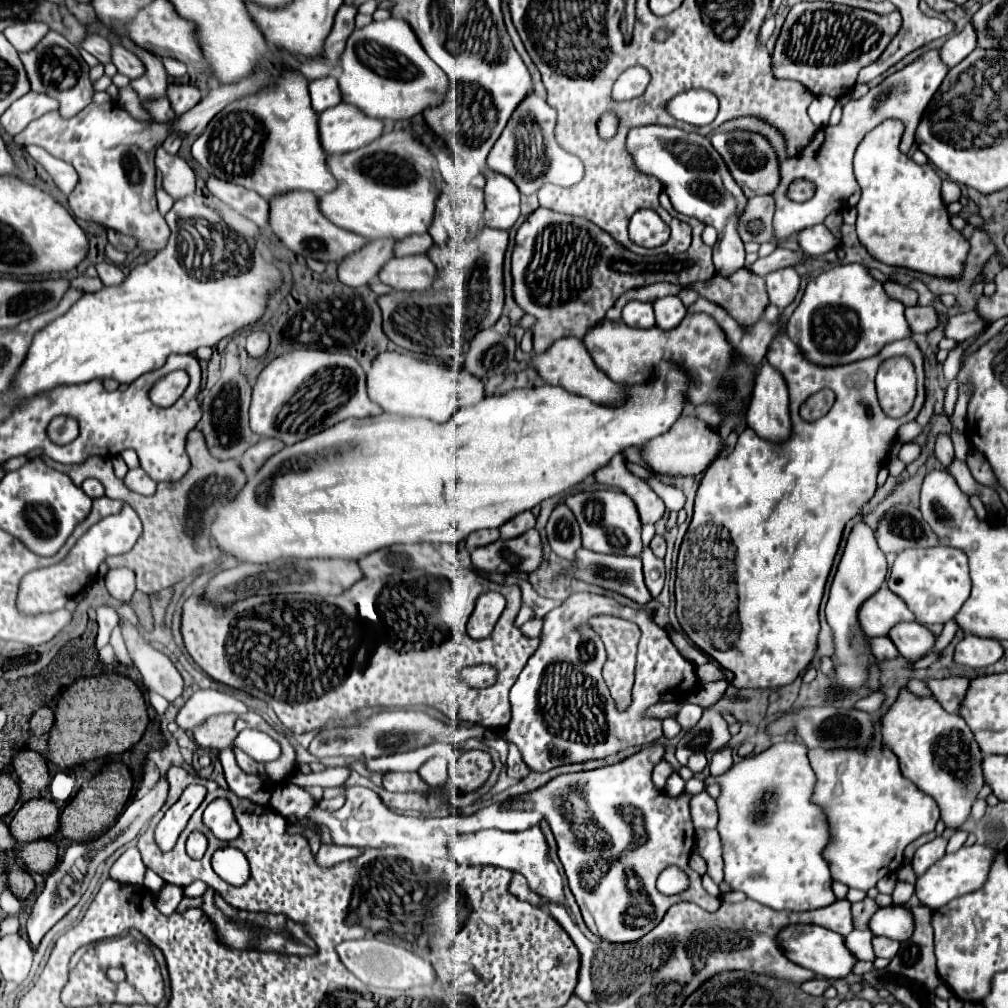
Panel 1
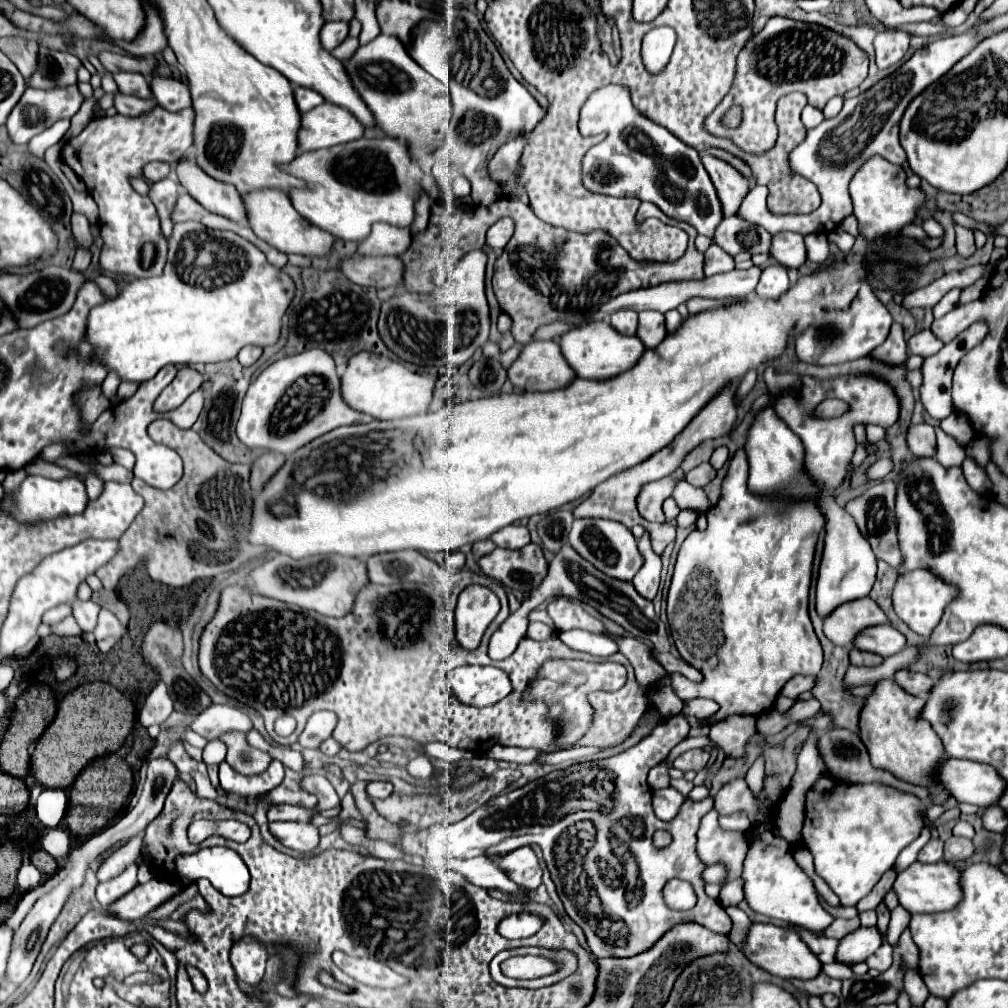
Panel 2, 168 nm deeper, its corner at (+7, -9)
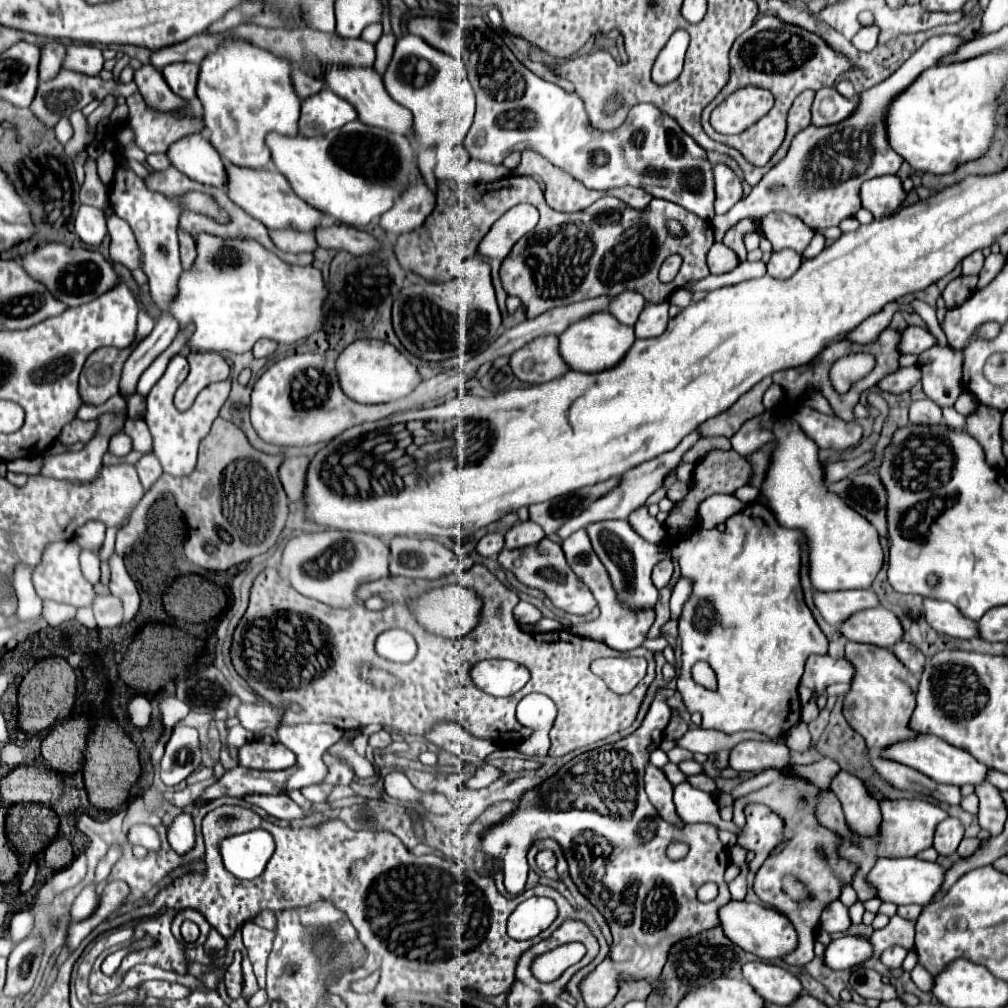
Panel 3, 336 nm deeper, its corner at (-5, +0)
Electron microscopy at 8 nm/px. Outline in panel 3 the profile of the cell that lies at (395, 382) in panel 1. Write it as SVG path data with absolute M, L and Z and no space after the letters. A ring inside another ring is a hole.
M360 340L346 346L336 360L336 372L340 378L340 388L348 398L360 404L382 404L408 396L418 384L418 370L402 356L392 344L382 340Z

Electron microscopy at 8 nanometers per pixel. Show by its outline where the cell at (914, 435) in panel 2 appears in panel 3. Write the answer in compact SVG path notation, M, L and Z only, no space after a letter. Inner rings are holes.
M914 400L910 404L910 422L912 424L940 424L942 410L932 400Z

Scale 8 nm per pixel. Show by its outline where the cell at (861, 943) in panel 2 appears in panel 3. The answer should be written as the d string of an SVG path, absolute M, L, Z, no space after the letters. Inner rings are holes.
M844 936L832 940L824 952L824 964L832 970L846 970L870 958L872 946L868 938L862 936Z

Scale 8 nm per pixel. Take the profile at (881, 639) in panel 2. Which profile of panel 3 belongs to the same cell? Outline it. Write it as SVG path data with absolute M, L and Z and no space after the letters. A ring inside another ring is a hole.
M882 606L852 614L852 618L846 618L838 630L852 642L864 642L884 648L894 646L904 634L898 618Z

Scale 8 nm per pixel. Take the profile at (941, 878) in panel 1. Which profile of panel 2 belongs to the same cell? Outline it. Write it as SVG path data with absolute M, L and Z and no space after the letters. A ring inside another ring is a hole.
M946 861L938 863L912 863L906 871L898 873L894 889L898 893L898 901L904 909L910 913L936 913L936 911L948 911L956 907L962 899L962 887L960 887L962 871Z

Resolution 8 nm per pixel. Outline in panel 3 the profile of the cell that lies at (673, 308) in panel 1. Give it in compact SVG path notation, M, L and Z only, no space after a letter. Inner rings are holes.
M668 302L664 304L646 304L640 312L640 318L634 324L636 338L654 338L666 330L668 324Z

